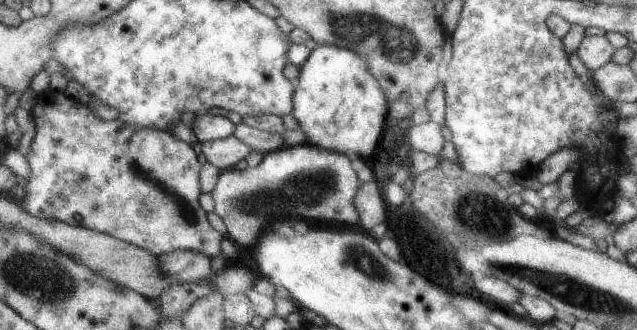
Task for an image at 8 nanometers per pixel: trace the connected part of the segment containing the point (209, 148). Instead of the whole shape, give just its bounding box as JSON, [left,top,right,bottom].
[201,134,251,172]

